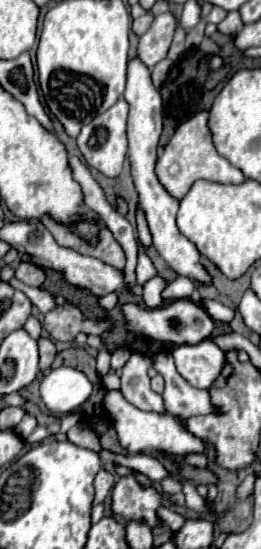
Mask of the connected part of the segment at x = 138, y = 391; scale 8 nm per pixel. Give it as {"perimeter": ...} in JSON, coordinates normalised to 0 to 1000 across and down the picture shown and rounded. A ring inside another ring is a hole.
{"perimeter":[[[510,641],[479,667],[464,670],[464,714],[510,740],[632,754],[625,721],[571,707],[563,679],[579,667],[579,654],[567,648]]]}

